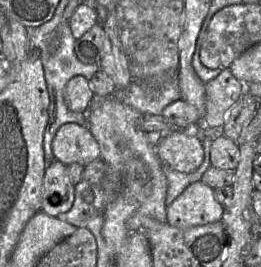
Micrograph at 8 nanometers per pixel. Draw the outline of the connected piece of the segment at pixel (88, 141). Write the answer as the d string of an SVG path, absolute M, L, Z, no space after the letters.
M66 123L58 129L52 150L55 159L65 165L79 163L86 166L100 158L99 145L90 130L75 123Z

